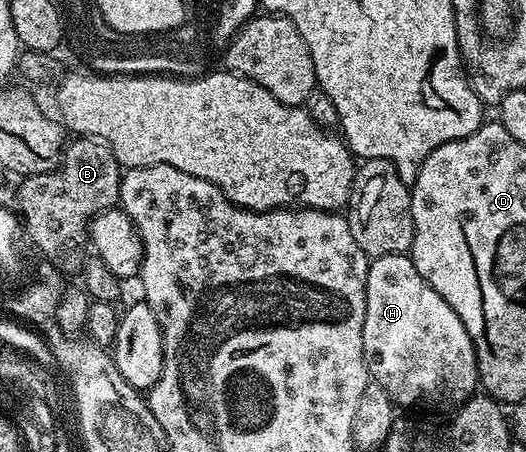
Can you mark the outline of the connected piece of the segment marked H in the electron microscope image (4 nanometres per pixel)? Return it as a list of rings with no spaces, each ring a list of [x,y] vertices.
[[[394,254],[374,259],[367,268],[367,303],[363,325],[363,359],[370,381],[381,384],[389,392],[396,407],[414,402],[432,402],[435,406],[463,404],[480,385],[479,365],[469,332],[461,324],[461,316],[425,284],[413,260],[407,254]]]

